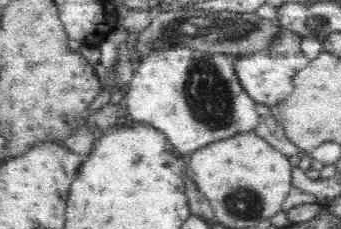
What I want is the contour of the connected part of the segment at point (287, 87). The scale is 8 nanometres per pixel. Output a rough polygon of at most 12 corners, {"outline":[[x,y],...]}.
{"outline":[[278,24],[265,48],[233,56],[235,78],[272,109],[310,61],[304,36]]}

